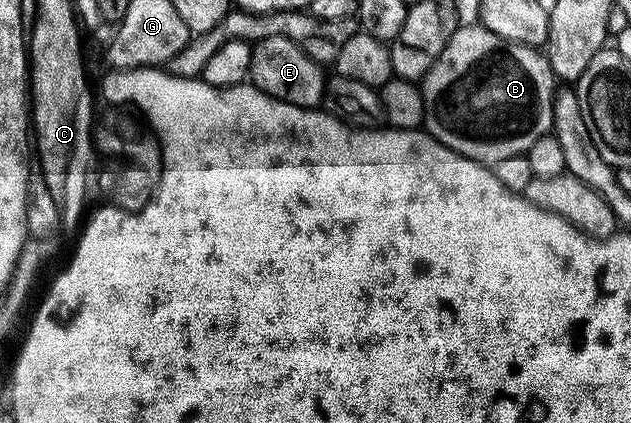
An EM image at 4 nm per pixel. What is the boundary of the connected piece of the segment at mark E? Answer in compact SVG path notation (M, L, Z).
M267 36L258 42L252 43L251 68L248 81L257 86L267 96L283 100L287 104L296 106L308 106L317 108L322 105L325 97L325 84L327 74L324 74L322 63L316 62L309 55L300 42L292 38L279 36Z

